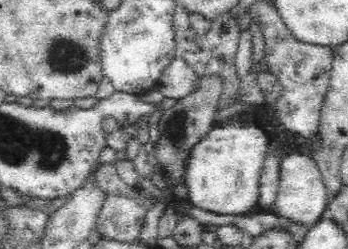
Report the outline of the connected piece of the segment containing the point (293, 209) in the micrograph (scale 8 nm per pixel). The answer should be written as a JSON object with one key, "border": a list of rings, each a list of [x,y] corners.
{"border":[[[294,151],[282,159],[280,167],[279,186],[272,203],[272,211],[279,217],[288,219],[294,225],[312,227],[317,221],[327,216],[331,200],[330,190],[322,178],[316,159],[310,155]]]}

